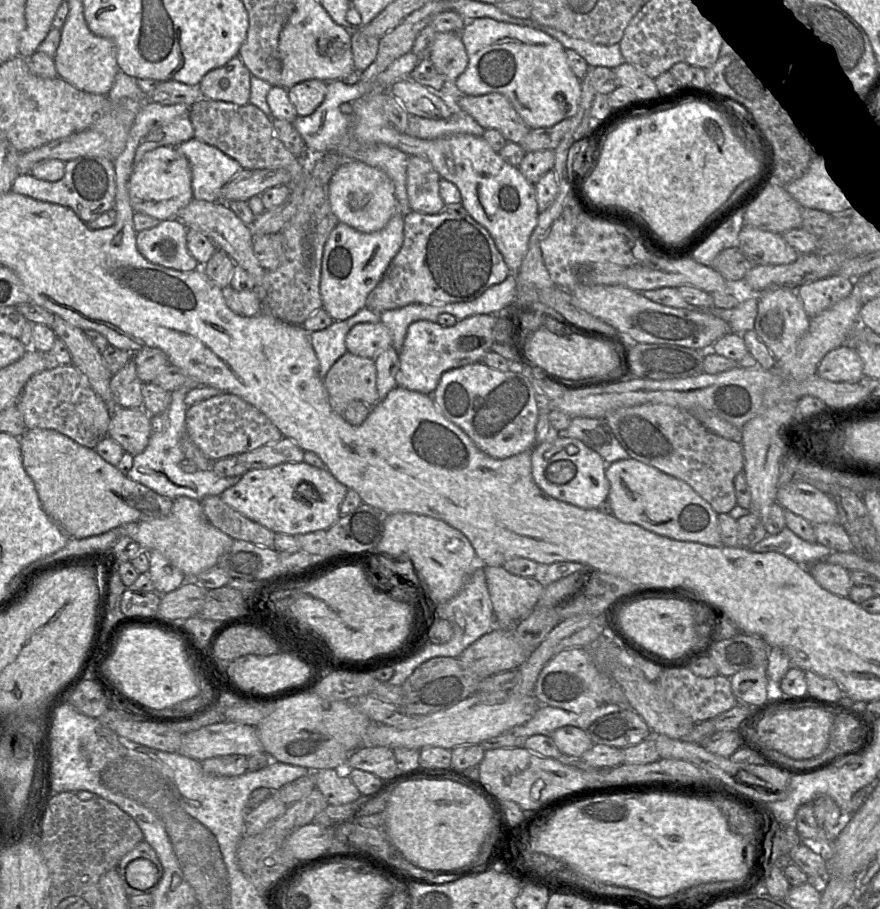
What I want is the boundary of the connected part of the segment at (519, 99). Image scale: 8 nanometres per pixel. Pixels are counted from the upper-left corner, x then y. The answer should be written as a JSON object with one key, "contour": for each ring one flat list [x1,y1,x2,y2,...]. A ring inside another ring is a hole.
{"contour":[[488,17,467,21,460,36,468,56,467,68,455,81,460,94,502,94,530,129,550,127,576,114,581,80,571,70,566,49,557,39,529,26]]}

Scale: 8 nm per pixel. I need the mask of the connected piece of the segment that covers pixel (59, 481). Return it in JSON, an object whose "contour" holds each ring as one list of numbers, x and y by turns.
{"contour":[[28,429,19,438,23,466,33,479,42,508,69,537,82,539,133,522,167,517,173,500,132,481,92,448,49,429]]}

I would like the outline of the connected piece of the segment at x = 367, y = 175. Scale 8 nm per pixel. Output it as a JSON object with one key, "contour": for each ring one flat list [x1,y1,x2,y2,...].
{"contour":[[359,160,342,162,328,183,328,196,339,223,345,223,365,233,382,229,399,211,391,178,384,171]]}

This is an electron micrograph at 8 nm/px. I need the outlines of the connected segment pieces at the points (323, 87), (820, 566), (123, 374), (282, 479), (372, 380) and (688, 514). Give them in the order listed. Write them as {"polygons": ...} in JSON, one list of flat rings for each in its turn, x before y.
{"polygons":[[[319,79,306,80,288,90,288,97,299,116,312,114,323,102,327,92,327,82]],[[817,561,808,571,822,588,840,597,848,597,854,586,849,571,836,564]],[[131,358,118,372,112,375,110,390,114,403,122,408,141,408,143,382,137,376,136,364]],[[302,461,248,470,236,485,219,497,246,518,274,533,297,535,331,527,341,516,340,505,347,491,327,468,316,468]],[[346,352,329,369,324,385,333,410,342,416,351,401,359,400,370,407,379,402,374,359]],[[638,460,606,464,605,476,610,482,608,500,613,515,624,523,634,523,655,534,678,541,722,546,718,515,712,506,684,481]]]}

